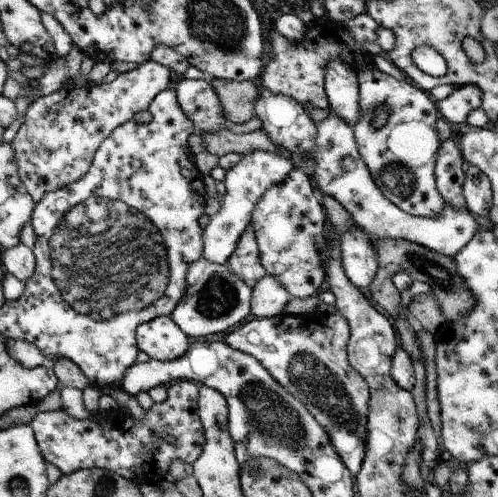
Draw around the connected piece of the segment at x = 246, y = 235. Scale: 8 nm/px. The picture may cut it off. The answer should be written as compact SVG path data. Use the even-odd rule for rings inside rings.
M251 225L241 235L241 241L237 242L237 250L229 258L228 266L250 286L258 285L268 274L262 266L260 247Z

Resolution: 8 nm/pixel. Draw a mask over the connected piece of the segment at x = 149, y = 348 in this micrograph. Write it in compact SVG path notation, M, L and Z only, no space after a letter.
M161 316L141 324L137 329L137 344L151 359L172 362L189 350L186 335L171 316Z

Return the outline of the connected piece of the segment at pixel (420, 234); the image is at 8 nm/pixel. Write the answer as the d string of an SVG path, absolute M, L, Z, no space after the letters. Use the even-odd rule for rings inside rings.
M329 110L328 116L317 126L316 148L314 148L316 170L314 182L323 195L334 198L347 211L354 230L340 235L342 259L345 274L354 286L369 286L378 270L378 256L374 252L374 242L380 238L407 240L448 258L455 257L470 238L481 228L466 207L456 209L449 203L444 204L440 215L416 217L399 210L389 202L374 183L368 166L361 158L353 128L340 115ZM344 158L352 158L353 165L346 170L342 166Z

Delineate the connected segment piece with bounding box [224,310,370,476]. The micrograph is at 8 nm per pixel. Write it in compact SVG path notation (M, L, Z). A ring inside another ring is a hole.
M338 310L334 314L326 312L312 312L303 315L290 315L285 312L277 317L256 317L246 320L238 330L232 330L226 334L224 342L244 354L256 358L266 370L273 374L294 398L299 398L309 407L310 414L317 418L323 427L328 431L333 441L334 450L341 455L353 476L361 472L366 452L366 437L368 436L368 414L369 414L369 383L366 379L350 366L349 361L349 338L352 331L349 329L349 321Z

